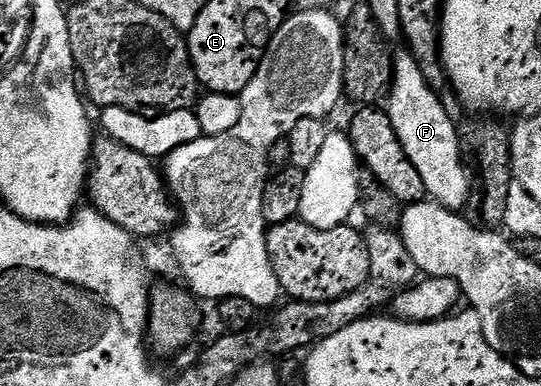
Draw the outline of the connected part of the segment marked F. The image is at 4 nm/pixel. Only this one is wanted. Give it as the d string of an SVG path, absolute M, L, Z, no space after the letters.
M409 50L401 51L395 51L392 56L392 79L384 104L392 130L396 130L396 138L400 138L404 154L408 154L408 162L416 166L416 174L420 174L424 182L427 197L441 208L461 213L462 207L472 200L472 176L464 163L458 124L442 105L439 93L427 83L414 55Z

